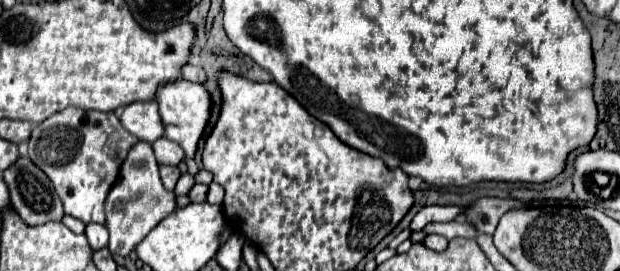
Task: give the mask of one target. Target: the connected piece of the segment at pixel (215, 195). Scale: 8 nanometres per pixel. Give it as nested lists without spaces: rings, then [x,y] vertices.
[[[212,182],[212,184],[208,186],[206,202],[210,202],[210,204],[222,204],[222,198],[224,198],[224,188],[220,188],[220,184]]]

